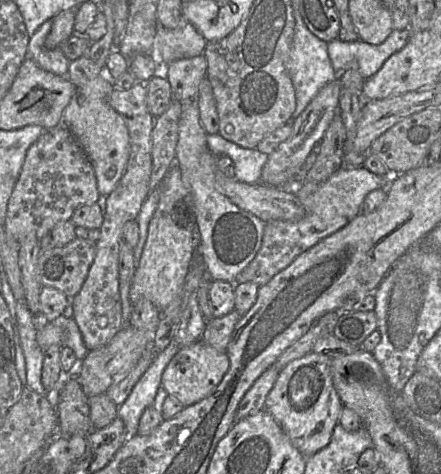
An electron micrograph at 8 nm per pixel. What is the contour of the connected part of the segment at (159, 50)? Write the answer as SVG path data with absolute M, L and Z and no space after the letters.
M187 21L174 29L165 28L158 22L151 53L156 56L158 63L168 65L174 60L203 54L206 44L206 39Z

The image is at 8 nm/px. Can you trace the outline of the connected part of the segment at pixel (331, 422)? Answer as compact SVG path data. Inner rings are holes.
M312 351L289 362L280 370L265 400L265 410L274 417L292 444L306 457L329 444L343 407L333 385L329 360L329 357Z

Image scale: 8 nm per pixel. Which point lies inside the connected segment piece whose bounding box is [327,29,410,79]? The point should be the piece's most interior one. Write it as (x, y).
(370, 58)

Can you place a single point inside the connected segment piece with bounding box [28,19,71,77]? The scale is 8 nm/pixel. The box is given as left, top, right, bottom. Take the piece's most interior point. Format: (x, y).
(52, 60)

